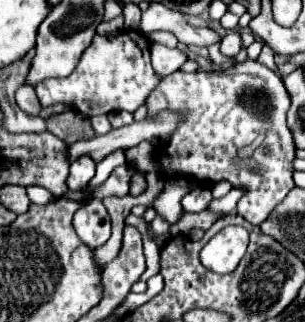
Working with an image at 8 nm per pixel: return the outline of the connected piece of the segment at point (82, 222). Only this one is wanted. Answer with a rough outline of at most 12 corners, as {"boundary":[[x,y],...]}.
{"boundary":[[100,199],[74,213],[78,237],[92,249],[110,237],[110,215]]}

